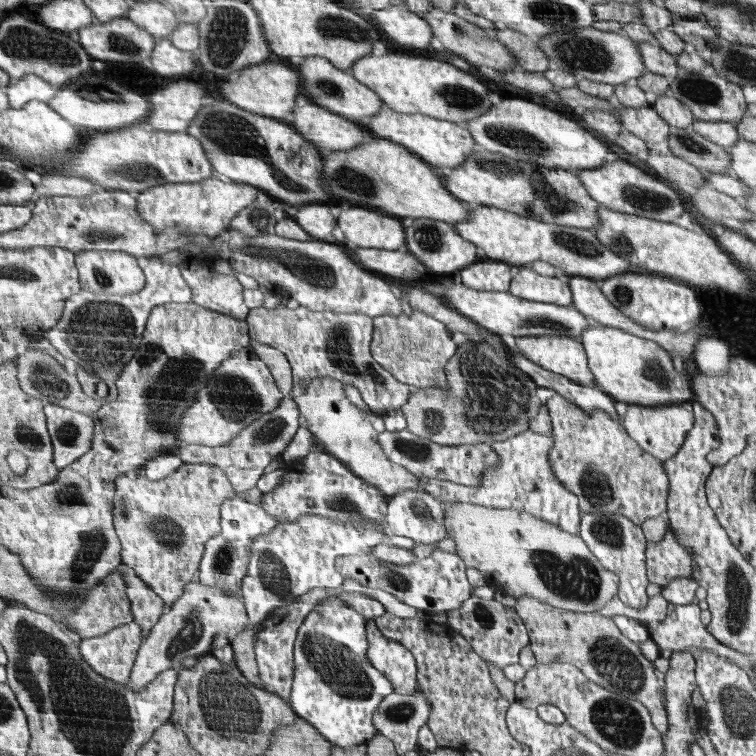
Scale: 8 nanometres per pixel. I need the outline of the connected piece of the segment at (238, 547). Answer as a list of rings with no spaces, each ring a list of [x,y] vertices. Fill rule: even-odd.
[[[240,494],[227,500],[222,507],[222,530],[206,544],[199,581],[203,585],[225,589],[231,597],[242,596],[243,579],[248,574],[250,558],[253,555],[253,541],[261,534],[271,533],[271,529],[279,523],[281,522],[275,520],[275,516],[267,514],[259,504],[248,502],[241,498]]]

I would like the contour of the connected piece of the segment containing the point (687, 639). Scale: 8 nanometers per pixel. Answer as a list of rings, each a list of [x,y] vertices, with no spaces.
[[[688,603],[686,605],[669,604],[667,618],[651,627],[652,640],[657,644],[659,649],[669,649],[670,651],[689,651],[695,647],[697,649],[709,649],[715,651],[723,657],[727,657],[745,671],[754,668],[755,658],[747,654],[739,654],[737,650],[731,650],[730,647],[723,646],[721,642],[717,642],[707,625],[701,622],[701,608],[697,604]]]

